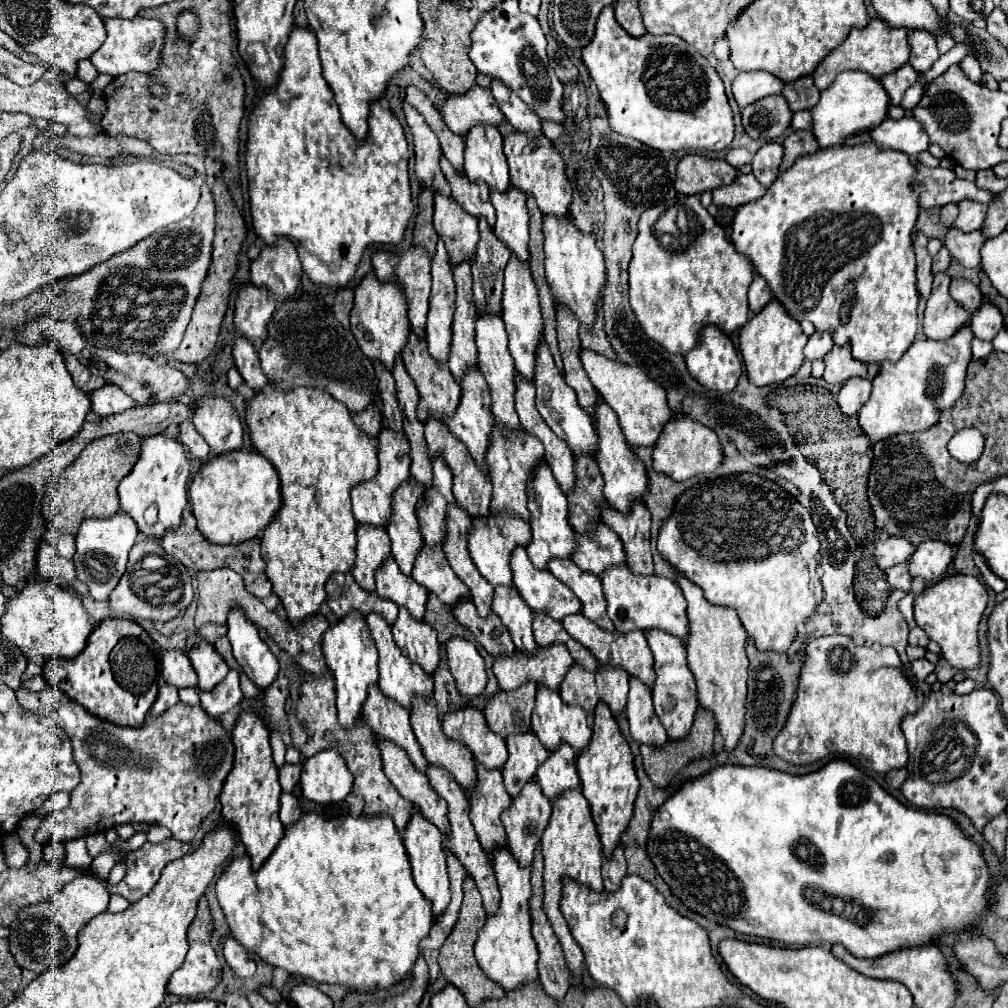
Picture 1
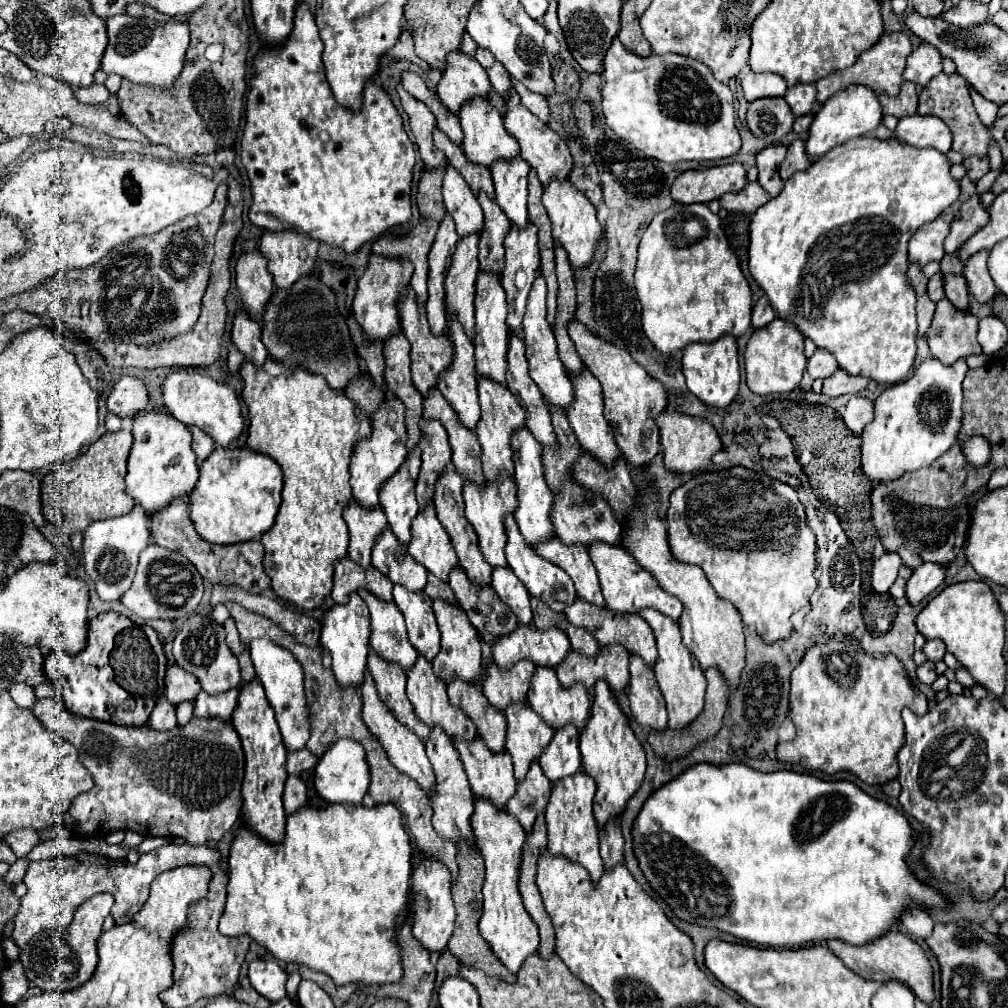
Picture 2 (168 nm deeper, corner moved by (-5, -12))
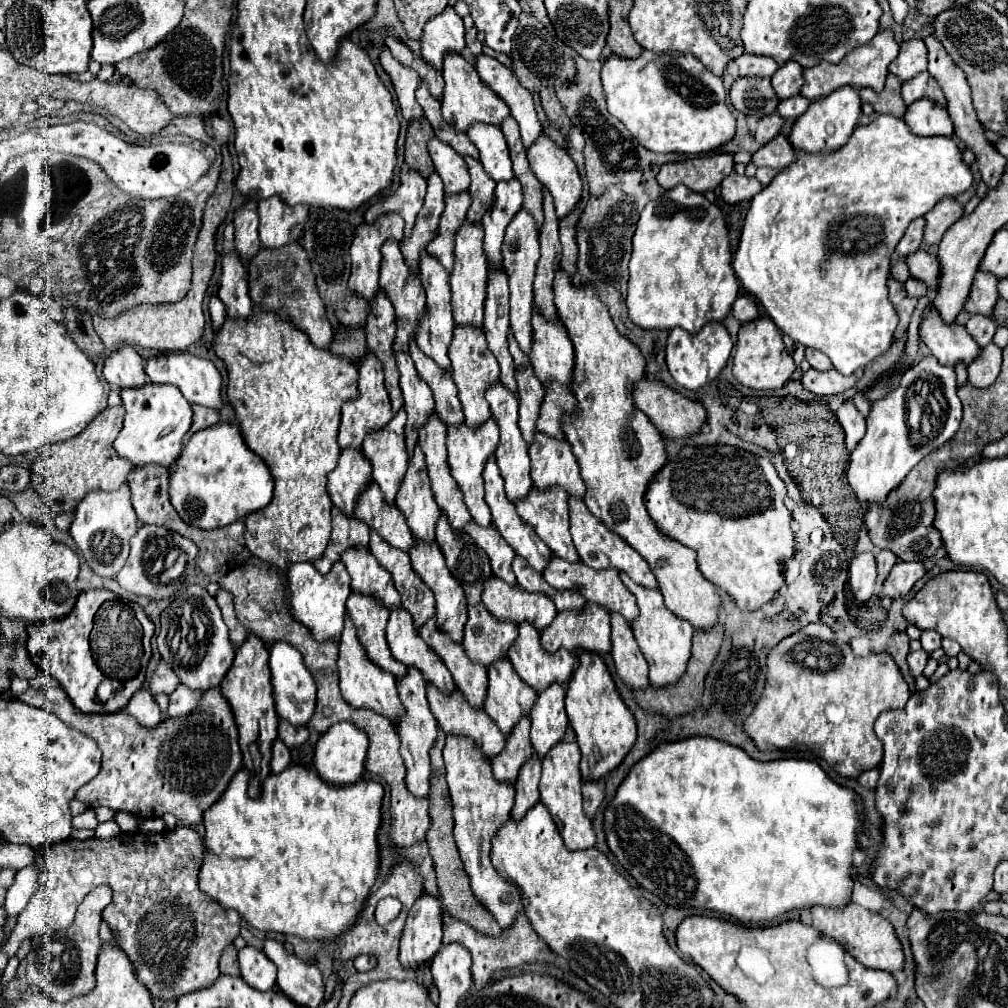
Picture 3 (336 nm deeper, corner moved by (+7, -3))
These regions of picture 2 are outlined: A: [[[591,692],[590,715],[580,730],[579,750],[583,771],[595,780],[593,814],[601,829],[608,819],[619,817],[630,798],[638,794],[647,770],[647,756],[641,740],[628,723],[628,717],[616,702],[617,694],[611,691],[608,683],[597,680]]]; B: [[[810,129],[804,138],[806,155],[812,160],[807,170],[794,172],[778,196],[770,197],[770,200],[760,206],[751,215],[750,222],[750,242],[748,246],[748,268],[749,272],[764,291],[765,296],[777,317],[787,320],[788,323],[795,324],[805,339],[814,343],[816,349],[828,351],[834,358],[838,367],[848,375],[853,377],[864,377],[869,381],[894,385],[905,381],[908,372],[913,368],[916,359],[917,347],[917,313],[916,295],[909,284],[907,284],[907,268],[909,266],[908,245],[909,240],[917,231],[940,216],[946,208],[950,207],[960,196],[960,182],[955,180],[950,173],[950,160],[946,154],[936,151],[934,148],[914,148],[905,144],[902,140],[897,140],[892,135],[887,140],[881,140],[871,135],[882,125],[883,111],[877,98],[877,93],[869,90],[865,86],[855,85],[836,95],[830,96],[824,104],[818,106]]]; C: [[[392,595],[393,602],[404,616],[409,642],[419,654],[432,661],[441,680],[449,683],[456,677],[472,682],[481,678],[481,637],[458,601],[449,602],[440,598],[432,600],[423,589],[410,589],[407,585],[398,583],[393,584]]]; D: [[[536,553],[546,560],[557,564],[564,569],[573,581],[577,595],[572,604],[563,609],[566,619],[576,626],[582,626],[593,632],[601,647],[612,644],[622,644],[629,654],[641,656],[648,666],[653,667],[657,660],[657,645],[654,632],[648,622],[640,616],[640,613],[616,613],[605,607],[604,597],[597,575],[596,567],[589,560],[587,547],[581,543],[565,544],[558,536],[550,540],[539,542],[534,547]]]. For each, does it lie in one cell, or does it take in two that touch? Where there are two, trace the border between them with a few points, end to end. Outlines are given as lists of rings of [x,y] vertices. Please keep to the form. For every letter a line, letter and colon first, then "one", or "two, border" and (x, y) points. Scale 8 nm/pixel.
A: one
B: two, border (870, 135), (865, 134), (846, 139), (812, 160)
C: two, border (433, 600), (431, 608), (440, 632), (440, 647), (432, 660)
D: two, border (576, 595), (590, 602), (604, 607)

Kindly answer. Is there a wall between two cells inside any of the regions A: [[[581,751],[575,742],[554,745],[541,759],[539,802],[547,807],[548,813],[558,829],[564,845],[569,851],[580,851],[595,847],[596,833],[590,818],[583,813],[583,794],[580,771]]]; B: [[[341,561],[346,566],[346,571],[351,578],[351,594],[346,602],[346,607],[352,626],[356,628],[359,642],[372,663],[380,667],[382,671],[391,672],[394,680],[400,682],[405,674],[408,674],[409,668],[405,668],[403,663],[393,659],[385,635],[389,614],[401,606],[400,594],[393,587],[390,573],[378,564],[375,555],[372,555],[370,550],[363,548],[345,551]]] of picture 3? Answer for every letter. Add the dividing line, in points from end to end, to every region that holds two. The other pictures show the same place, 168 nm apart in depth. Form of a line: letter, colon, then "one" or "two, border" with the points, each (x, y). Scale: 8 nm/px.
A: one
B: two, border (351, 592), (376, 598), (387, 608), (389, 613)

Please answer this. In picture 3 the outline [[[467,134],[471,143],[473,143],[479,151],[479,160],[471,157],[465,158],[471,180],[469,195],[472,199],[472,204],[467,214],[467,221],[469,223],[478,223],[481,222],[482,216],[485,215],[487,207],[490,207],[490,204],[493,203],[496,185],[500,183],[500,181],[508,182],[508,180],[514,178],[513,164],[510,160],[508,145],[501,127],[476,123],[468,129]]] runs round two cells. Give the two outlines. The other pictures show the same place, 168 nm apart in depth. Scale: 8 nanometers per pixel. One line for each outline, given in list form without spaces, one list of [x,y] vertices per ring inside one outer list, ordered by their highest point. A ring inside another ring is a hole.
[[[476,123],[467,134],[479,151],[479,163],[492,181],[498,184],[514,178],[513,164],[501,127]]]
[[[467,157],[465,163],[470,174],[469,195],[472,199],[467,221],[469,223],[478,223],[485,215],[487,207],[490,207],[490,204],[493,203],[493,195],[497,184],[484,172],[479,160]]]

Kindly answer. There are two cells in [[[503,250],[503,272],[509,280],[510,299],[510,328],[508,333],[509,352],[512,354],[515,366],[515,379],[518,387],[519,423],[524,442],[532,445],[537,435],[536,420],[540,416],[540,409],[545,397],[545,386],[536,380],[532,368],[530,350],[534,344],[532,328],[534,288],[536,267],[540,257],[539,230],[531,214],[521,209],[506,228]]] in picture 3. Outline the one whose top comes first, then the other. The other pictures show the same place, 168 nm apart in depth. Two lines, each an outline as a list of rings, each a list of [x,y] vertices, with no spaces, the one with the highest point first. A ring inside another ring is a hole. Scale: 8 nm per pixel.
[[[521,209],[506,228],[503,250],[503,272],[509,280],[510,328],[514,340],[525,356],[530,356],[534,335],[532,328],[534,288],[536,267],[540,257],[539,230],[531,214]]]
[[[512,330],[508,333],[509,352],[512,354],[515,366],[515,379],[518,387],[519,423],[524,442],[532,445],[537,435],[536,420],[545,397],[545,386],[536,380],[531,359],[525,356],[514,340]]]

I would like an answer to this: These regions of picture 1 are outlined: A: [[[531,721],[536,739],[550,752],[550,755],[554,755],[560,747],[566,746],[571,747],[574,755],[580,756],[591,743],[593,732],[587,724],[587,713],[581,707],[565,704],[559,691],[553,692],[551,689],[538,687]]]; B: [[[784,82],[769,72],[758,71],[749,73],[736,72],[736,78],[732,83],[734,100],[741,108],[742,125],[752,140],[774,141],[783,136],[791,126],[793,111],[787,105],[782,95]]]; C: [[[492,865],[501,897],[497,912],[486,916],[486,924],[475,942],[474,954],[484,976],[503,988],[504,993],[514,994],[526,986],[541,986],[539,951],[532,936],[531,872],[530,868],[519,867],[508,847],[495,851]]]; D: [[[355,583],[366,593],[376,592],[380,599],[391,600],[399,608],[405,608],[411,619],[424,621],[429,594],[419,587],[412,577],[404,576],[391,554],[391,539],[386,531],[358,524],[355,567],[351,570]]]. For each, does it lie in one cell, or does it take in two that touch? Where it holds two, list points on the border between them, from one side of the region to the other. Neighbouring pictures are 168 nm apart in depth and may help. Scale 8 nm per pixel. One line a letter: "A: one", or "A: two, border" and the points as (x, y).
A: one
B: two, border (781, 95), (777, 94), (756, 99), (741, 108)
C: one
D: two, border (391, 556), (374, 576), (376, 591)

